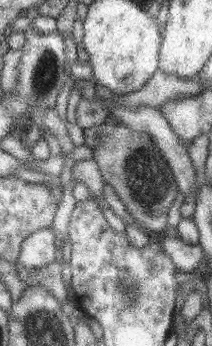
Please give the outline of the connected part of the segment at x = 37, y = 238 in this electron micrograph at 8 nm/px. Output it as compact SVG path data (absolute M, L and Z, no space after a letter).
M51 228L32 232L22 242L18 262L31 271L55 262L55 250L60 243L60 238Z

